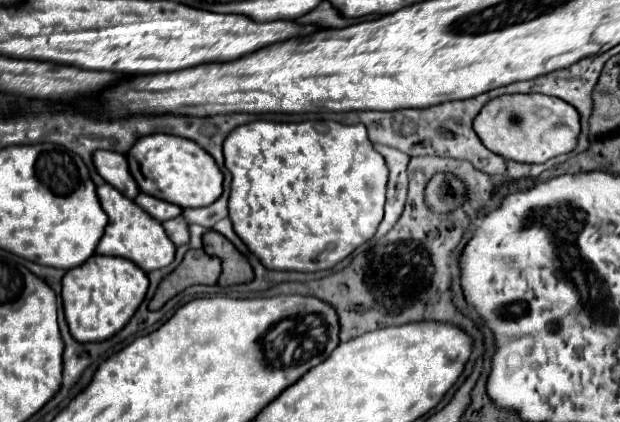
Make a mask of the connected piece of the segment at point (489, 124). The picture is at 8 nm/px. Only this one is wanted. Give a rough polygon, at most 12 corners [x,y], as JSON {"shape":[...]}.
{"shape":[[542,93],[490,99],[480,141],[518,163],[576,149],[580,113]]}

